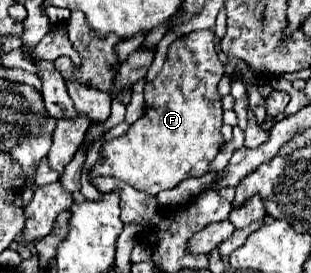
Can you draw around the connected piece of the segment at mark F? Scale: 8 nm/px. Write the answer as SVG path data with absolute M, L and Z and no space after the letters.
M203 29L187 33L175 39L169 45L169 53L161 73L151 81L145 83L145 113L137 119L131 129L113 141L103 143L99 151L99 159L91 169L91 177L115 177L119 181L129 183L137 191L145 191L147 195L157 195L159 191L177 187L187 177L199 177L209 169L209 163L217 157L223 135L223 107L221 97L217 93L217 83L223 77L223 63L217 57L215 49L215 31Z

